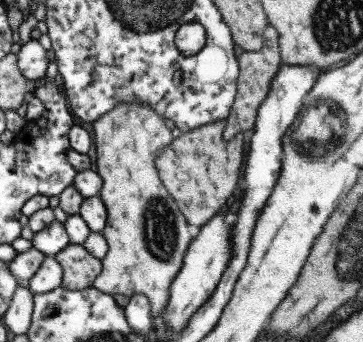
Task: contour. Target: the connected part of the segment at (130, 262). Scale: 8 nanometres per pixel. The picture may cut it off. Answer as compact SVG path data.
M120 101L92 122L92 134L96 151L94 164L101 178L97 197L104 203L107 212L104 228L100 232L107 242L107 252L101 260L100 272L92 279L91 287L104 294L123 294L128 298L132 293L143 294L149 300L152 318L162 316L169 299L170 283L182 266L186 249L193 239L183 214L178 212L174 199L168 196L156 176L154 160L158 152L173 140L171 131L148 103Z

